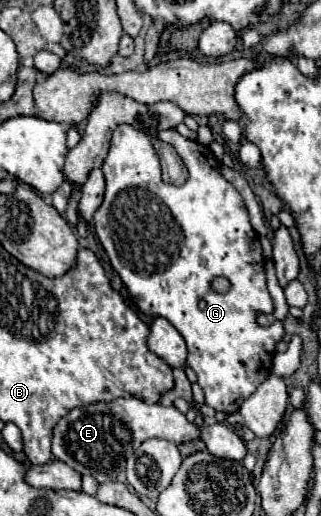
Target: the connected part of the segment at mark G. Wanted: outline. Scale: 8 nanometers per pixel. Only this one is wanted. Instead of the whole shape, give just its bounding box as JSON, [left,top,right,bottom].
[93,125,283,413]

